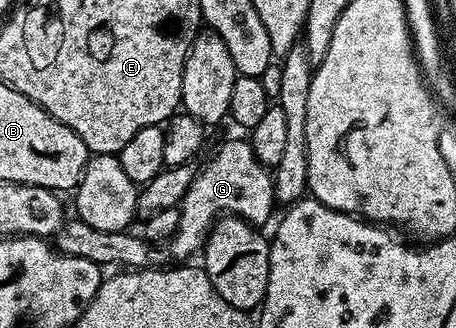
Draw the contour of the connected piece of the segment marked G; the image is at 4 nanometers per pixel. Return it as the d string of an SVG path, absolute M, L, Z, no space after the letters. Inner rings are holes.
M244 138L229 139L209 160L205 168L198 170L193 176L193 184L187 189L187 193L181 199L180 212L181 220L177 231L167 240L169 255L173 261L189 261L193 254L204 248L205 240L209 238L209 231L213 228L214 222L227 215L235 215L239 219L246 219L248 223L262 225L273 215L275 200L273 198L273 177L270 168L263 166L255 157L253 147Z

